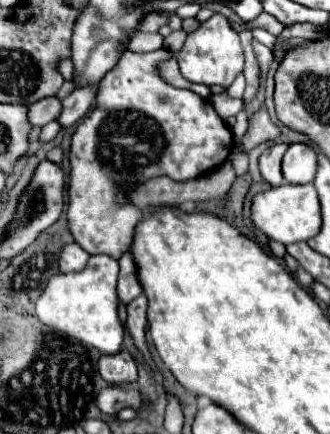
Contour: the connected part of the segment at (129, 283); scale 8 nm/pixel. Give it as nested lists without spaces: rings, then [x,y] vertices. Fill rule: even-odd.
[[[128,251],[122,259],[120,259],[120,275],[118,275],[118,287],[116,287],[116,295],[118,295],[118,303],[128,305],[132,299],[136,299],[142,293],[142,287],[138,285],[136,279],[136,265],[132,261],[132,253]]]

